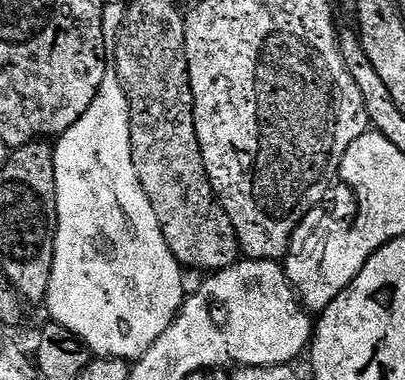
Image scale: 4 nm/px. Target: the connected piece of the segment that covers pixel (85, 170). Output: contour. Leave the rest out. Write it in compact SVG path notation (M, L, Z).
M108 72L104 76L104 80L96 92L96 100L92 100L88 112L84 112L84 116L80 116L80 120L76 120L76 124L72 124L72 128L65 130L57 139L56 145L54 146L54 179L56 180L58 224L54 227L54 263L52 264L52 276L50 277L48 292L46 293L46 301L44 303L45 309L50 309L49 317L53 319L53 321L60 323L64 328L68 328L68 332L72 332L77 338L82 339L82 343L84 343L87 350L93 352L97 357L137 360L142 357L144 352L148 352L148 348L152 348L152 344L156 344L158 337L169 328L172 324L172 320L178 315L178 309L181 308L184 301L184 293L182 294L182 274L184 274L184 270L172 256L172 252L164 240L164 232L160 232L160 220L156 220L156 212L152 212L152 204L148 204L148 196L144 196L144 188L140 184L140 176L136 176L136 168L132 164L132 140L130 139L130 109L128 108L128 96L124 92L124 88L120 84L117 74Z

